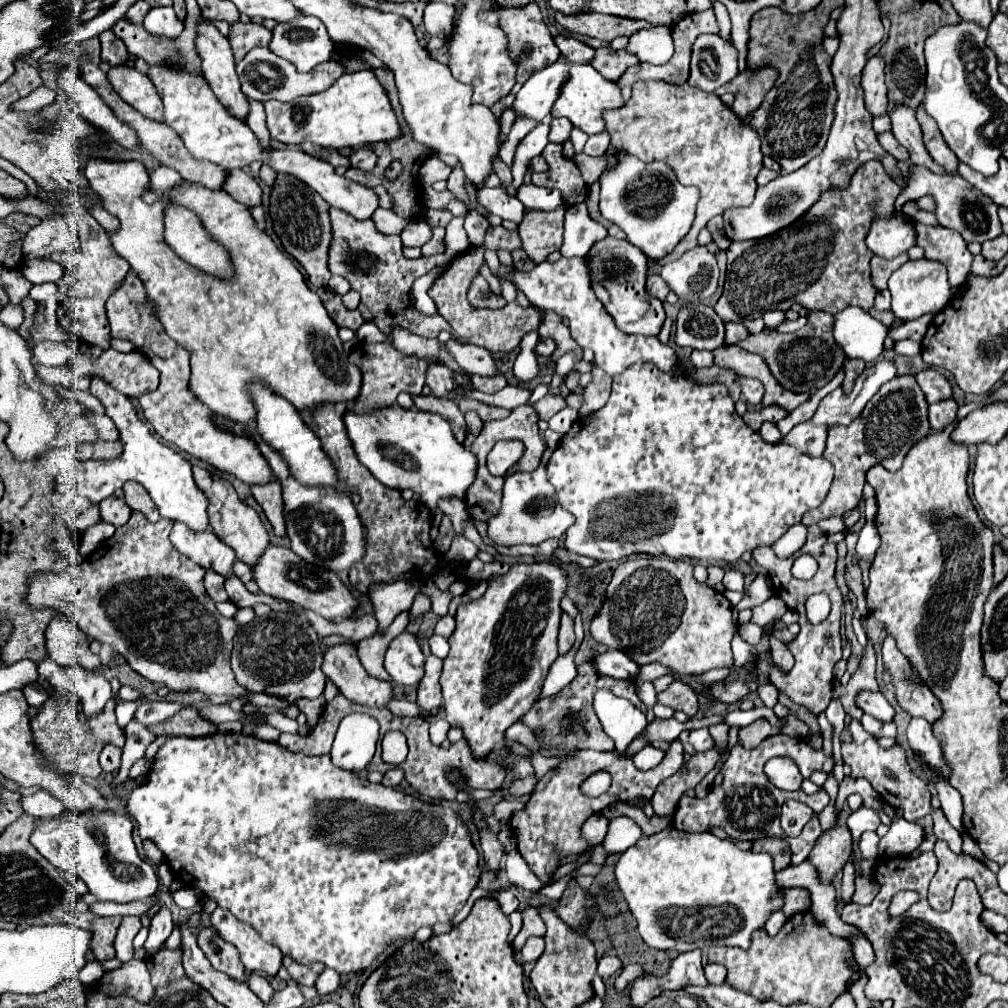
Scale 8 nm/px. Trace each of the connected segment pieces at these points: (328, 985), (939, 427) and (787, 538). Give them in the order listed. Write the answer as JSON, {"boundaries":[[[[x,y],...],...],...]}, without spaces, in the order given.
{"boundaries":[[[[326,968],[316,980],[316,990],[320,996],[326,996],[336,988],[340,988],[340,974],[331,968]]],[[[942,400],[938,404],[930,404],[928,416],[930,416],[930,424],[934,432],[942,432],[946,426],[956,422],[956,410],[958,404],[954,400]]],[[[796,524],[796,526],[790,526],[786,530],[784,538],[776,540],[776,544],[772,544],[770,548],[776,552],[778,558],[790,558],[802,548],[804,542],[806,542],[806,526],[804,524]]]]}

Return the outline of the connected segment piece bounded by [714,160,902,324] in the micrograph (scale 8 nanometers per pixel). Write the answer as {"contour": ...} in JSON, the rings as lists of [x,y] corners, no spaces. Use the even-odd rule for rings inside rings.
{"contour":[[[868,160],[854,172],[846,188],[832,186],[822,192],[818,202],[798,222],[756,242],[732,242],[726,250],[728,272],[724,292],[714,306],[714,312],[724,322],[744,324],[746,320],[762,318],[762,314],[770,308],[774,310],[780,306],[780,310],[788,310],[792,304],[800,304],[808,310],[824,310],[830,314],[840,312],[846,306],[860,306],[864,310],[872,308],[876,288],[870,284],[870,258],[874,254],[866,248],[866,234],[874,222],[874,216],[884,218],[894,214],[894,202],[900,192],[900,186],[890,180],[882,164],[878,160]]]}

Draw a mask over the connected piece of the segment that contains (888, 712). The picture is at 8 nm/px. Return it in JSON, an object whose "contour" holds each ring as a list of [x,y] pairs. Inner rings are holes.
{"contour":[[[860,692],[856,696],[856,704],[870,716],[882,722],[894,722],[894,708],[888,704],[882,692]]]}

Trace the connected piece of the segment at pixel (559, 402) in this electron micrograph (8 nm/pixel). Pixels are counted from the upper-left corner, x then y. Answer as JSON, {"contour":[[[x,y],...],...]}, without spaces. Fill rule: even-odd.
{"contour":[[[546,394],[540,402],[534,404],[534,410],[540,414],[542,420],[550,420],[554,414],[558,414],[562,408],[566,408],[566,402],[560,394],[552,396],[552,394]]]}

